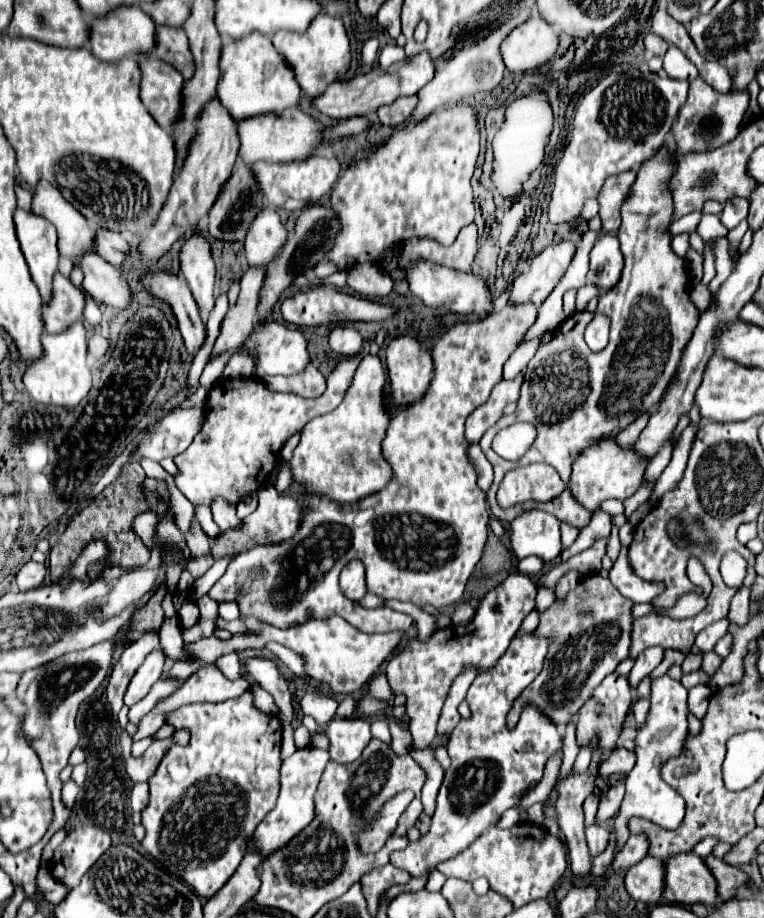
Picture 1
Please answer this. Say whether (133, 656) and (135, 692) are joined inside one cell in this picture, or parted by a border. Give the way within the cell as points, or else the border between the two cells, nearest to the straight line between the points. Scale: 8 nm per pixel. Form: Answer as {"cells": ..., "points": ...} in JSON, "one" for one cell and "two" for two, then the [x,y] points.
{"cells":"two","points":[[125,705],[123,698],[134,673],[146,660],[148,654],[159,647]]}

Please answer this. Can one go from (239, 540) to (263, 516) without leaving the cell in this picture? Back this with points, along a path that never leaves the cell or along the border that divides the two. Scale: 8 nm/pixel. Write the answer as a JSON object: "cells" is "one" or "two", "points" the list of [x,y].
{"cells":"one","points":[[253,530]]}

